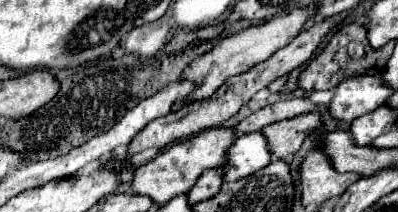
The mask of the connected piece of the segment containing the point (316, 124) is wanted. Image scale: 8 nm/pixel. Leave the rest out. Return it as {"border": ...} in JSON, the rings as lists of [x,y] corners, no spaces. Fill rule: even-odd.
{"border":[[[310,112],[310,114],[290,118],[290,120],[268,124],[266,128],[262,128],[262,134],[266,134],[272,158],[286,160],[294,152],[298,152],[304,138],[312,134],[312,130],[316,128],[320,128],[320,114]]]}

